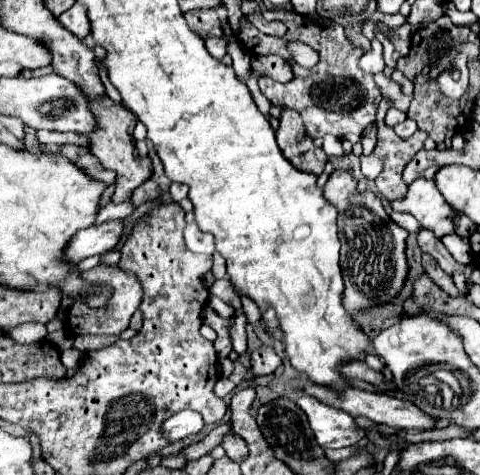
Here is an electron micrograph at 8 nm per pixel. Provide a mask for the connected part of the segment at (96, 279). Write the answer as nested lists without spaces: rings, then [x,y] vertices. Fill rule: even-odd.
[[[99,263],[97,267],[83,271],[79,277],[83,281],[87,281],[91,287],[93,285],[95,287],[105,287],[105,285],[111,287],[111,297],[99,309],[91,309],[91,305],[87,305],[87,301],[77,299],[69,309],[69,317],[67,317],[67,325],[65,325],[69,329],[69,333],[71,335],[87,335],[87,333],[89,335],[119,335],[121,331],[125,331],[131,315],[139,309],[139,303],[143,297],[143,291],[141,291],[137,277],[131,273],[123,273],[119,267],[109,267],[105,263]]]

